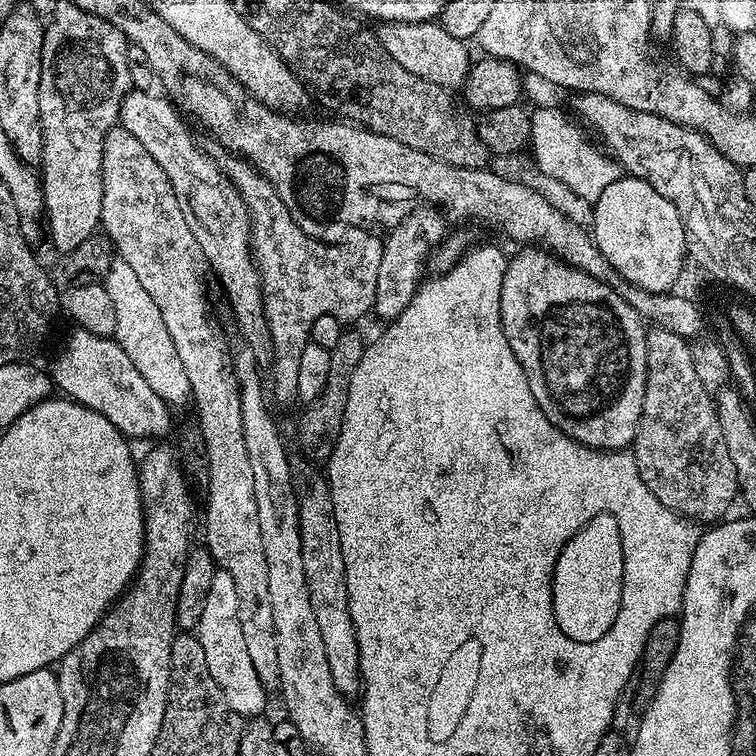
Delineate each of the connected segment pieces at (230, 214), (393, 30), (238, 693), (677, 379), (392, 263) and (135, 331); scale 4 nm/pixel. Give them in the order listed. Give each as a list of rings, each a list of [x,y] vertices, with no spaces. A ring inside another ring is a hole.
[[[129,92],[128,97],[120,103],[119,127],[134,134],[134,138],[142,142],[142,147],[150,153],[150,158],[162,166],[162,174],[170,178],[182,218],[186,218],[186,226],[190,226],[190,234],[194,234],[200,255],[216,271],[228,294],[228,302],[236,314],[236,324],[244,335],[243,343],[254,354],[257,365],[271,365],[272,343],[264,313],[260,271],[252,258],[252,227],[246,202],[242,202],[223,167],[217,161],[215,164],[196,145],[188,129],[189,121],[180,109],[167,95],[156,92]]]
[[[436,20],[422,22],[394,22],[383,21],[375,29],[376,37],[381,46],[402,66],[402,70],[410,70],[410,74],[418,74],[418,78],[426,78],[426,82],[437,84],[439,88],[449,90],[459,89],[467,81],[470,59],[465,41],[451,37],[442,30]]]
[[[217,571],[210,582],[210,590],[206,594],[206,607],[202,610],[202,618],[194,630],[194,634],[202,642],[202,650],[206,650],[206,666],[218,682],[224,695],[224,701],[239,716],[256,718],[268,704],[269,693],[258,682],[258,673],[250,662],[250,653],[246,651],[246,641],[242,638],[242,622],[238,618],[238,593],[234,590],[234,581],[230,574]]]
[[[655,326],[647,334],[646,398],[642,398],[638,430],[630,445],[638,474],[650,494],[679,516],[697,522],[719,521],[738,500],[738,485],[722,426],[718,426],[713,393],[698,382],[692,344],[685,337]]]
[[[420,206],[412,211],[402,216],[389,231],[393,232],[385,235],[383,239],[383,254],[381,265],[378,266],[378,286],[375,287],[373,313],[378,314],[384,322],[395,320],[413,300],[424,276],[422,272],[424,268],[426,270],[427,262],[436,245],[443,241],[446,234],[445,221],[435,207]]]
[[[119,258],[113,259],[110,270],[102,281],[110,298],[114,302],[114,310],[118,313],[118,326],[114,339],[130,354],[130,362],[138,366],[138,374],[146,378],[150,390],[158,394],[158,398],[175,402],[175,400],[188,400],[192,395],[190,378],[186,378],[186,369],[178,358],[178,350],[174,348],[174,341],[166,330],[166,322],[162,320],[162,313],[150,294],[138,282],[131,266]]]

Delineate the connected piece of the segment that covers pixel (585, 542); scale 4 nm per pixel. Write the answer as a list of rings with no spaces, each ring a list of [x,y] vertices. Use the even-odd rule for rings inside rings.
[[[598,514],[564,542],[552,579],[554,618],[574,642],[594,642],[614,626],[622,602],[622,538],[616,516]]]

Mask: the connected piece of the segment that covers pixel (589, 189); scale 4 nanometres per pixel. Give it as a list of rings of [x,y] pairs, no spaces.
[[[546,106],[534,110],[530,118],[530,152],[533,152],[534,160],[544,175],[564,184],[588,204],[594,204],[602,191],[619,179],[622,172],[619,163],[598,146],[597,149],[586,136],[585,129],[577,121],[570,121],[560,109]]]

